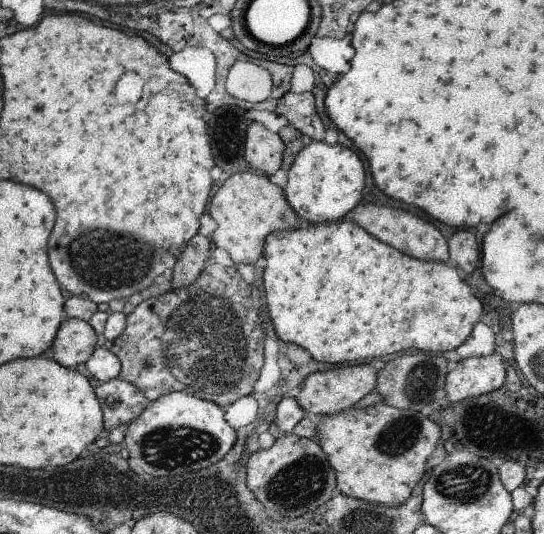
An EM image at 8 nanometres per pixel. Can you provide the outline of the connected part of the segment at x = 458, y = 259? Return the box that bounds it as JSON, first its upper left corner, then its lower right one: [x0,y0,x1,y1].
[447,230,479,274]

